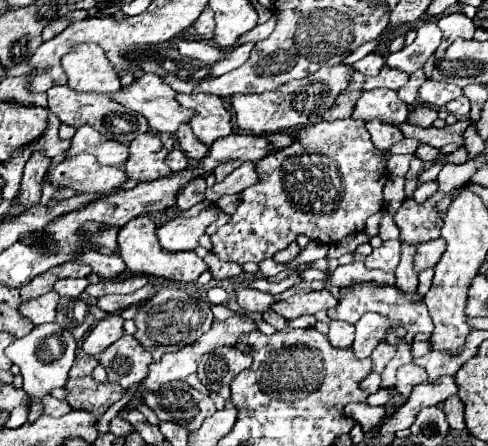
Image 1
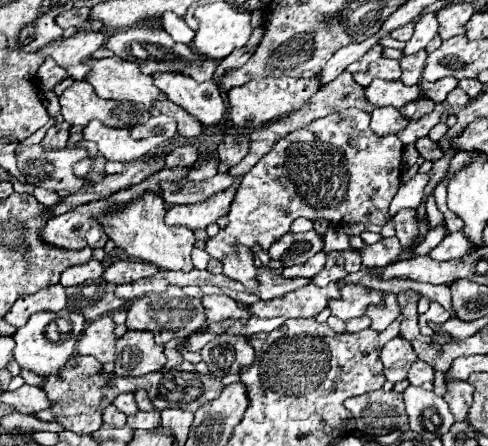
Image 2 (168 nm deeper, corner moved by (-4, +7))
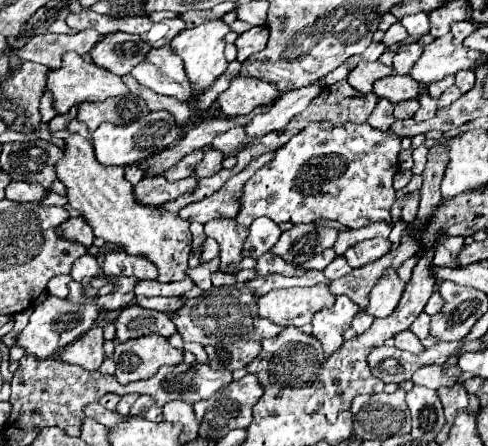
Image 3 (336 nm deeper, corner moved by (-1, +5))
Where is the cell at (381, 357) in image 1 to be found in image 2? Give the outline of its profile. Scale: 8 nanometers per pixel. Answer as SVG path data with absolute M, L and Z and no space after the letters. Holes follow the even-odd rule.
M394 338L380 350L380 360L384 364L386 378L390 382L402 382L406 380L406 372L418 360L418 356L408 340Z

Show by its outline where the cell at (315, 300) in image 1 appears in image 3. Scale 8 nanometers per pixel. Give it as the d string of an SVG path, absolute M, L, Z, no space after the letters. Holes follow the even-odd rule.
M327 284L311 288L285 288L273 290L259 298L259 318L279 326L305 326L313 320L315 312L331 306L335 296Z

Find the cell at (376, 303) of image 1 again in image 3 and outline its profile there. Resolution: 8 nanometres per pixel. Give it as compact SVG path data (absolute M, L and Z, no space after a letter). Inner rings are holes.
M337 296L331 308L323 308L313 318L313 334L323 344L325 354L333 354L343 344L343 332L351 326L353 316L361 308L351 302L347 296Z

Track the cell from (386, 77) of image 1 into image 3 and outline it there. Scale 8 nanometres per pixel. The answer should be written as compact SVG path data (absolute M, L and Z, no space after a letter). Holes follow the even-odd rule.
M375 60L375 62L359 62L353 70L351 70L351 74L347 76L347 82L355 88L355 90L359 90L359 92L371 92L371 88L373 88L373 82L375 80L379 80L379 78L385 78L385 76L389 76L393 70L389 68L389 66L385 66L385 64L381 64L379 60Z

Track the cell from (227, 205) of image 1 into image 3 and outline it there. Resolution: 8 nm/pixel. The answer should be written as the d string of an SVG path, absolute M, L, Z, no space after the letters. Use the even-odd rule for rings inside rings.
M213 220L205 224L205 234L209 238L215 238L221 246L221 272L235 274L237 266L243 260L241 250L247 238L247 230L243 226L237 226L233 220Z

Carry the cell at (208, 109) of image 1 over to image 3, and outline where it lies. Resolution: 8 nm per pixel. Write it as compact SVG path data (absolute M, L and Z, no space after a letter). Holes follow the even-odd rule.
M169 46L153 48L149 56L131 70L131 76L157 94L173 96L181 102L191 102L191 82L185 74L181 58Z

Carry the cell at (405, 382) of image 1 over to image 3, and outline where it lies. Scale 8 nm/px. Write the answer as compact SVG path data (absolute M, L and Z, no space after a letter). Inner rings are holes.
M421 366L415 374L413 374L413 384L425 386L425 388L441 388L441 386L451 386L457 382L457 378L461 376L461 370L457 370L457 366L451 366L447 370L443 370L441 366Z

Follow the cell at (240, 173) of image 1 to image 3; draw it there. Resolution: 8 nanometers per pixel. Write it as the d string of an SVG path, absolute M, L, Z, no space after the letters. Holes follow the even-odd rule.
M153 176L153 178L143 178L135 186L135 190L141 202L149 202L149 206L159 206L165 202L173 202L183 194L191 194L197 188L197 182L199 180L195 176L177 180L177 182L169 182L163 176Z

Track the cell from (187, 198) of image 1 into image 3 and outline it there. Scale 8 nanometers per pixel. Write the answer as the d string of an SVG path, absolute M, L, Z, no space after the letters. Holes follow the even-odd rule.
M207 150L205 158L195 166L195 176L197 178L209 178L213 174L217 174L221 170L221 162L223 162L223 154L217 150Z

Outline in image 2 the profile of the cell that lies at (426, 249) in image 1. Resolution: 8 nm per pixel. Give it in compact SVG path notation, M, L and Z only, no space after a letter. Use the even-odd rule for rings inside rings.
M452 232L440 242L438 248L430 252L430 256L436 260L454 260L454 258L464 258L470 252L472 244L468 244L468 238L462 232Z

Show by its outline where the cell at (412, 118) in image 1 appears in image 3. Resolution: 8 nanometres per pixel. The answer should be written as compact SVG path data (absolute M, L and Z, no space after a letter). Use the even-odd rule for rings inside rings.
M405 100L395 106L395 118L397 120L411 118L415 114L415 110L419 110L419 100Z

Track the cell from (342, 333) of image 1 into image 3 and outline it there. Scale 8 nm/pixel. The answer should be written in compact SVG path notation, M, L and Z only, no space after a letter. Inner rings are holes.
M359 312L359 314L353 318L351 328L353 328L357 334L361 334L361 332L365 332L371 324L373 324L373 316L369 316L369 314L365 314L365 312Z

